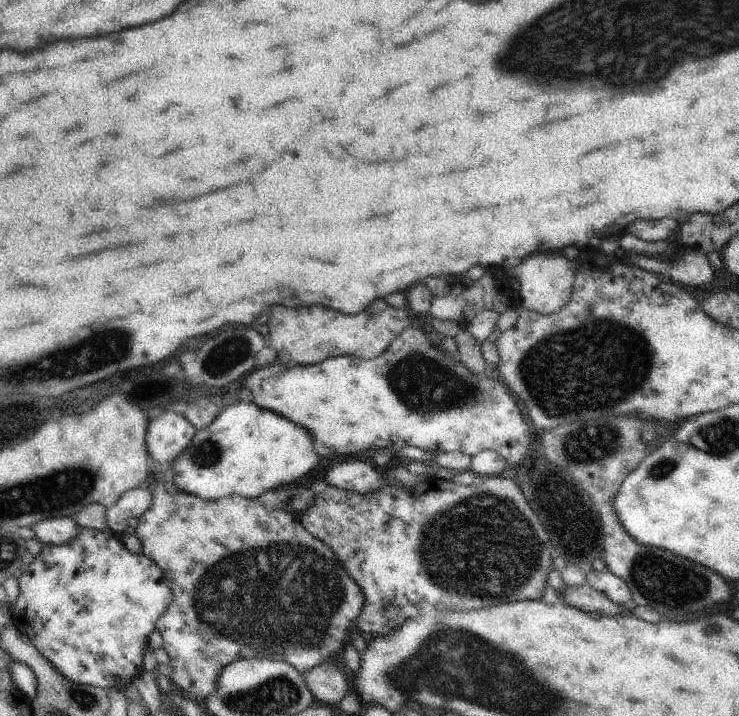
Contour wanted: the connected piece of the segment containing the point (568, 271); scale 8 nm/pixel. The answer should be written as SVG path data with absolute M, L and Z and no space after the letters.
M534 254L526 258L520 266L510 270L510 276L518 278L520 290L515 293L517 304L526 311L536 311L543 315L560 312L570 300L572 289L574 288L574 279L578 272L578 262L568 260L564 256L556 254Z

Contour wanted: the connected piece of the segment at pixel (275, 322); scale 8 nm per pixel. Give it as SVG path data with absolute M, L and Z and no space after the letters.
M374 300L364 312L350 316L324 306L310 308L270 308L270 344L276 348L277 361L283 368L315 365L323 360L351 356L359 359L375 359L390 343L410 327L406 309L392 308L384 300Z

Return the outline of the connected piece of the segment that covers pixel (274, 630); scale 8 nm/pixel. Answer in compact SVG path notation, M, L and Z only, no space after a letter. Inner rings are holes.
M170 480L170 482L162 482L154 490L148 510L138 519L135 535L141 542L142 553L161 568L172 592L172 602L168 604L168 610L156 622L156 628L163 635L163 647L169 656L168 664L174 669L172 670L171 681L173 681L174 688L181 688L183 694L190 700L196 698L205 700L208 696L212 696L217 690L220 672L231 662L242 659L286 661L292 664L301 675L304 675L325 660L334 661L338 650L342 650L342 646L345 646L346 642L351 642L350 636L351 632L355 630L356 618L360 616L364 606L364 593L356 581L346 572L334 551L320 539L312 536L308 530L304 530L304 526L300 524L298 518L288 514L286 502L292 498L294 493L294 489L289 490L287 488L286 490L285 487L282 487L265 492L258 498L227 496L222 500L210 502L210 500L200 500L198 496L176 490L176 484Z

